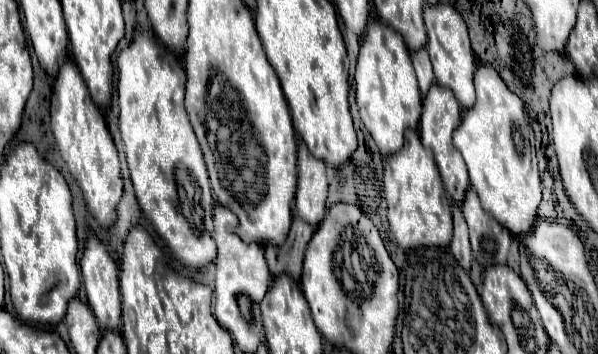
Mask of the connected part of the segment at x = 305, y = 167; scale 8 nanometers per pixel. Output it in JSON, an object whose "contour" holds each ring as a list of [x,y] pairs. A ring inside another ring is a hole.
{"contour":[[[304,141],[298,145],[298,191],[296,191],[296,211],[310,225],[318,225],[326,215],[328,179],[326,163],[310,157]]]}

